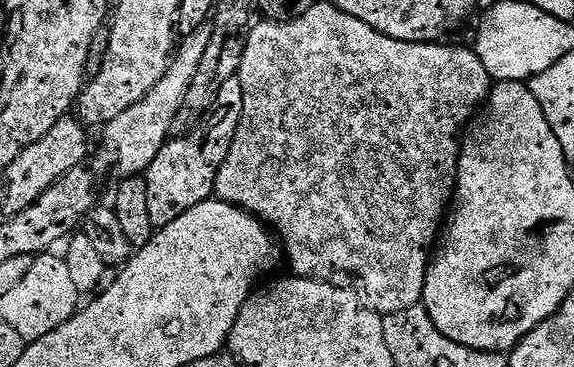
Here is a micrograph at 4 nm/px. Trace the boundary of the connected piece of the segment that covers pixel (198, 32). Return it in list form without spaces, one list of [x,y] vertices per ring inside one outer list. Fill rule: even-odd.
[[[204,27],[188,32],[183,42],[178,42],[170,59],[170,65],[164,73],[164,77],[149,90],[135,106],[122,111],[115,119],[104,124],[103,138],[99,141],[99,150],[94,150],[94,168],[108,169],[115,179],[126,179],[146,174],[147,168],[157,159],[157,151],[167,144],[169,134],[172,132],[175,116],[181,107],[184,95],[189,91],[193,83],[193,75],[197,75],[197,67],[205,55],[205,47],[211,38],[211,29]]]

